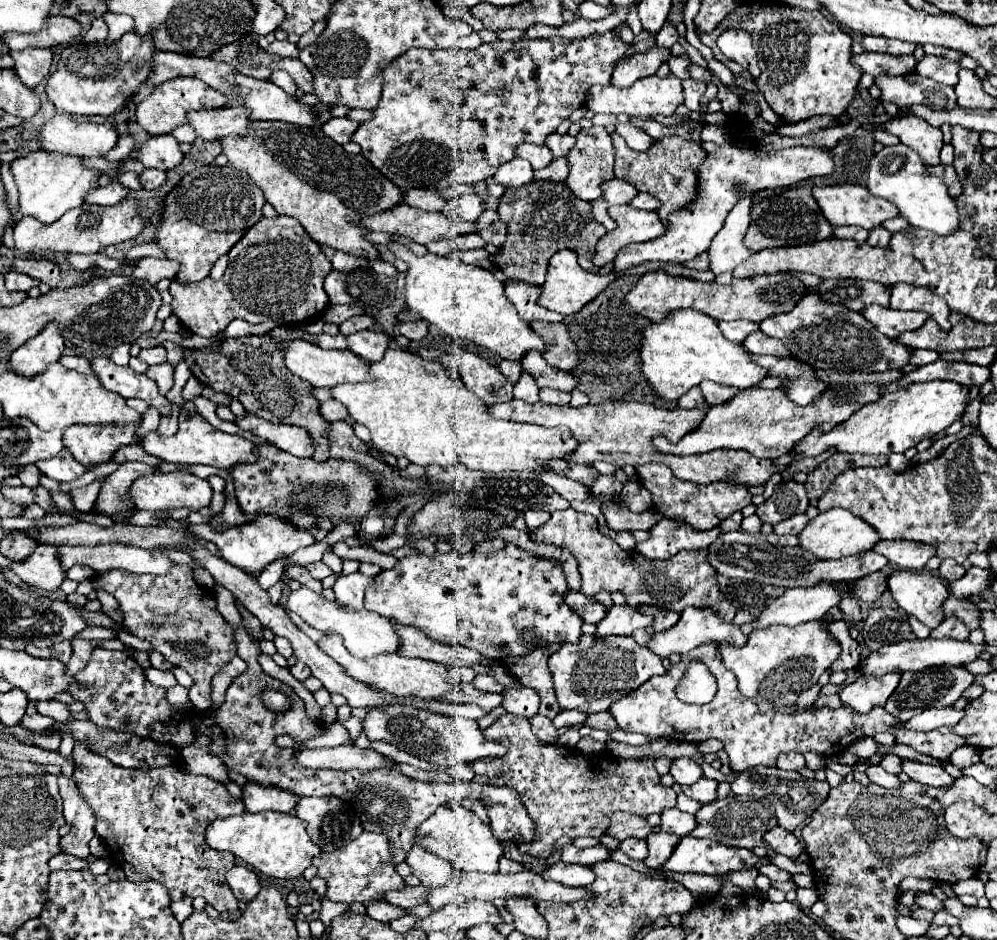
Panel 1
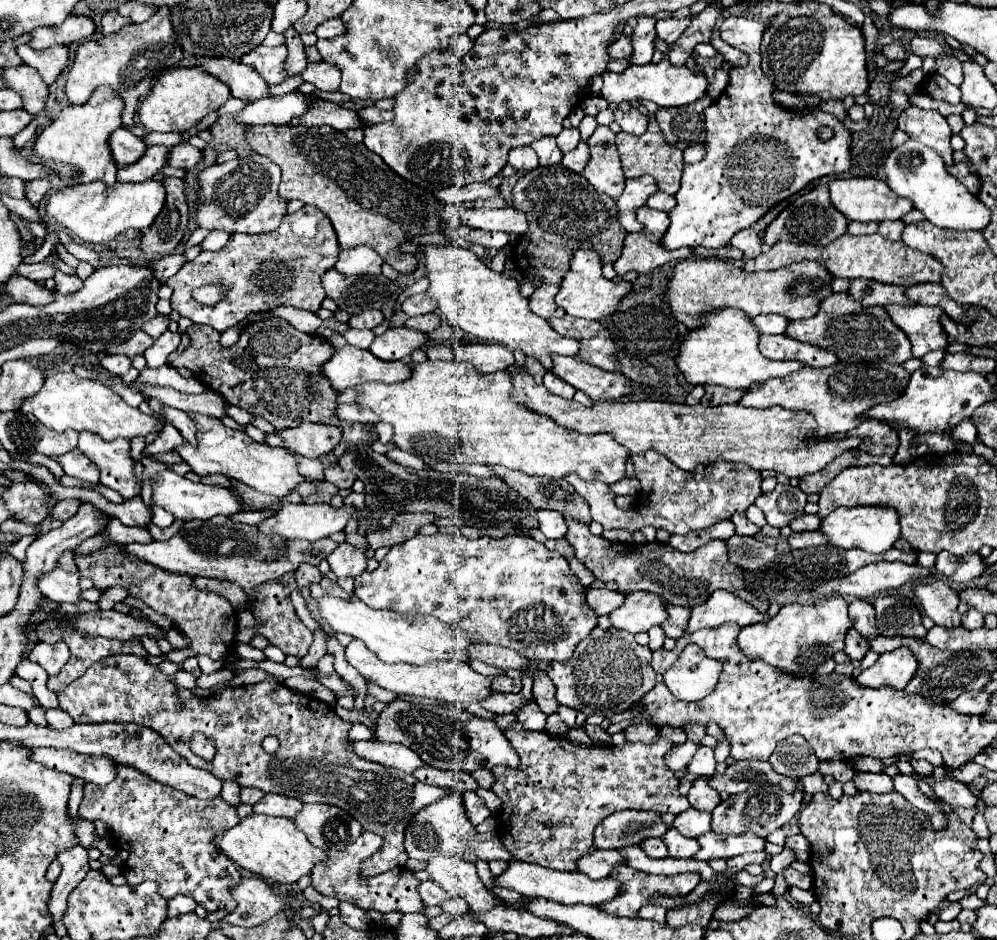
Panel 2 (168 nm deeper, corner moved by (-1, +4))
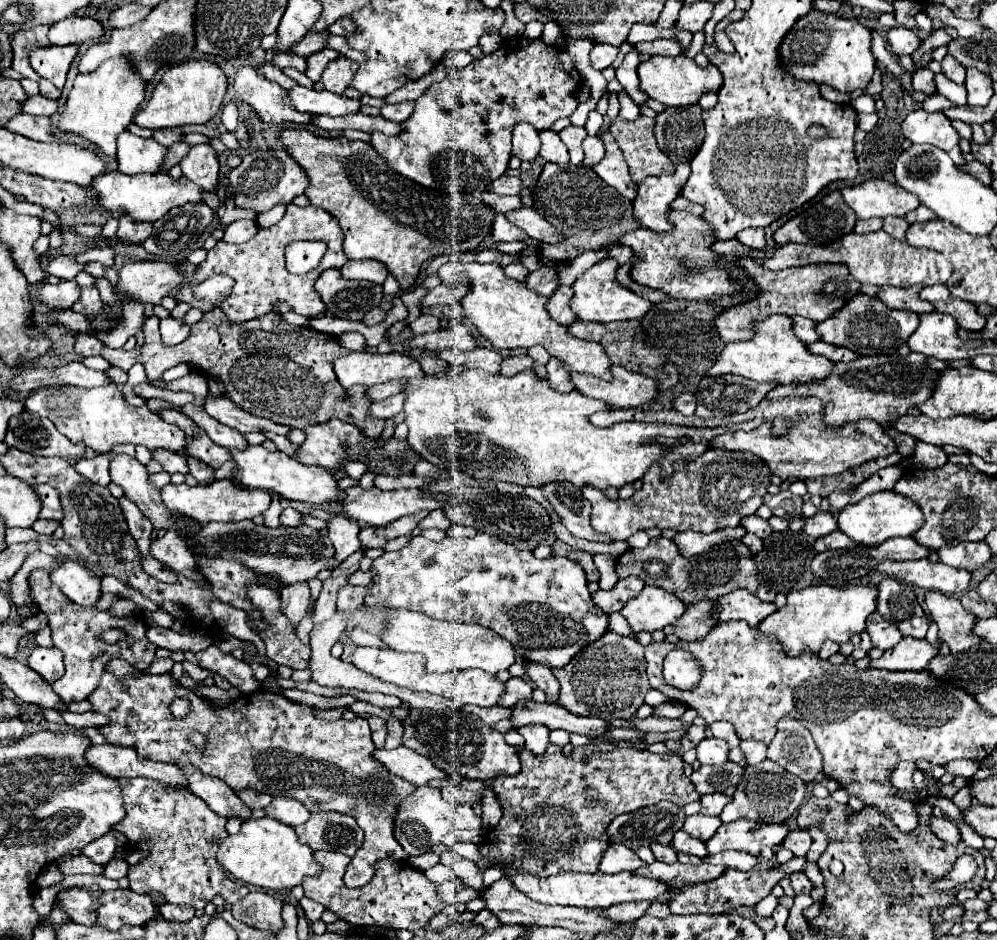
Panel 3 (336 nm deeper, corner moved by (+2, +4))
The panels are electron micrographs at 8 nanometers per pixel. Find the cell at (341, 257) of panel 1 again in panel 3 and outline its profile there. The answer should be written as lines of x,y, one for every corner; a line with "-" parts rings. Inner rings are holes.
347,260
347,264
341,268
341,274
347,280
369,280
383,284
387,278
387,268
377,260

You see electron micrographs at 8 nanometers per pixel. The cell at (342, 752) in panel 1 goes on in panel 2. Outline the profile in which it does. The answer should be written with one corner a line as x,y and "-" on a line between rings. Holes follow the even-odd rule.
368,740
368,742
354,742
352,748
354,752
358,752
358,756
370,762
392,766
406,774
412,774
416,768
424,766
420,756
402,744
386,744
380,740

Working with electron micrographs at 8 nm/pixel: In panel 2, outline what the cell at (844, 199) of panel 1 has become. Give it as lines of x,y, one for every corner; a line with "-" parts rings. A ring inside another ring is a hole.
838,178
828,184
830,188
830,200
836,210
844,212
848,220
856,222
884,222
884,220
900,220
904,214
908,214
914,204
908,198
896,196
884,180
876,178

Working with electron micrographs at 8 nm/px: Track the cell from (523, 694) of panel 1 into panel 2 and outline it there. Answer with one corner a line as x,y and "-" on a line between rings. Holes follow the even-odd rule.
526,704
526,708
522,708
522,712
516,712
518,722
532,732
542,732
546,728
546,714
536,706
536,704

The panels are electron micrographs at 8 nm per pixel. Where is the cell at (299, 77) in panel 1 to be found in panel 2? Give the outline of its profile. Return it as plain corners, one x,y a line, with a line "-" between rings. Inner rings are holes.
328,62
308,64
302,76
304,76
304,82
310,82
318,90
324,90
324,92
336,92
340,86
340,70

